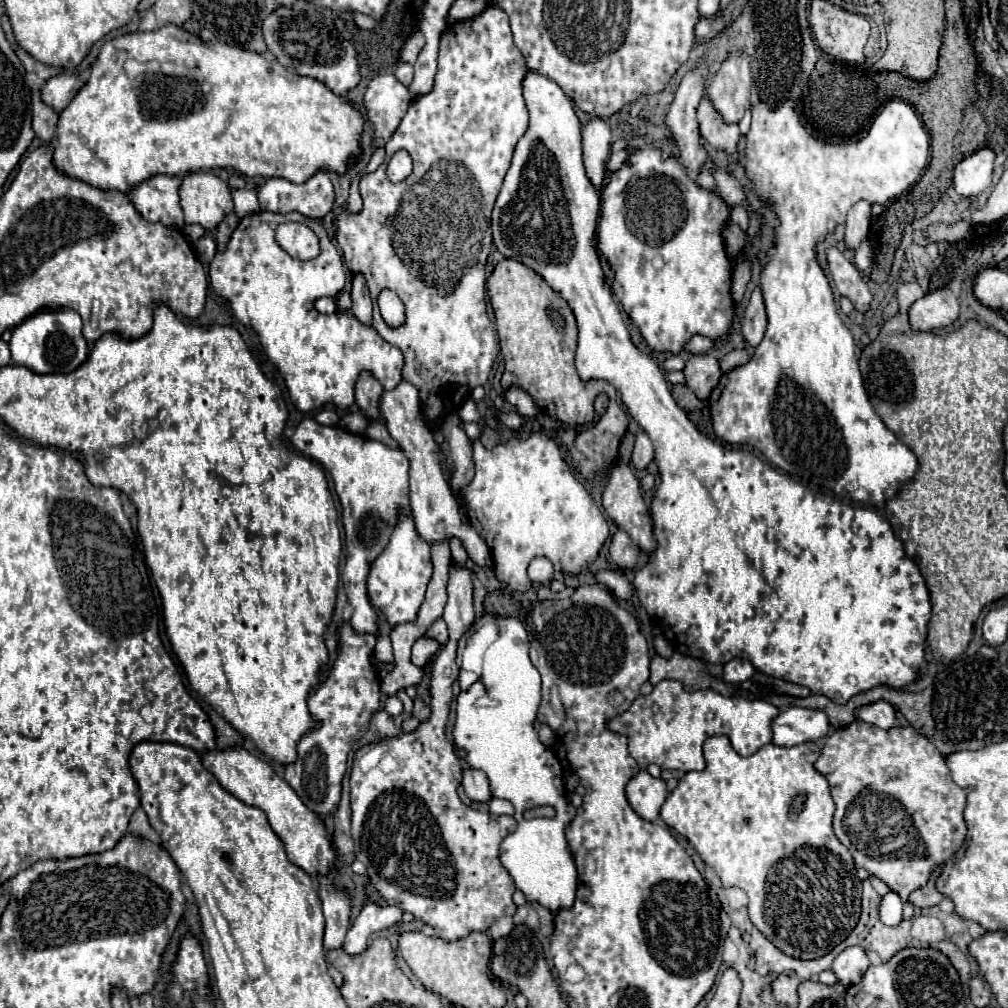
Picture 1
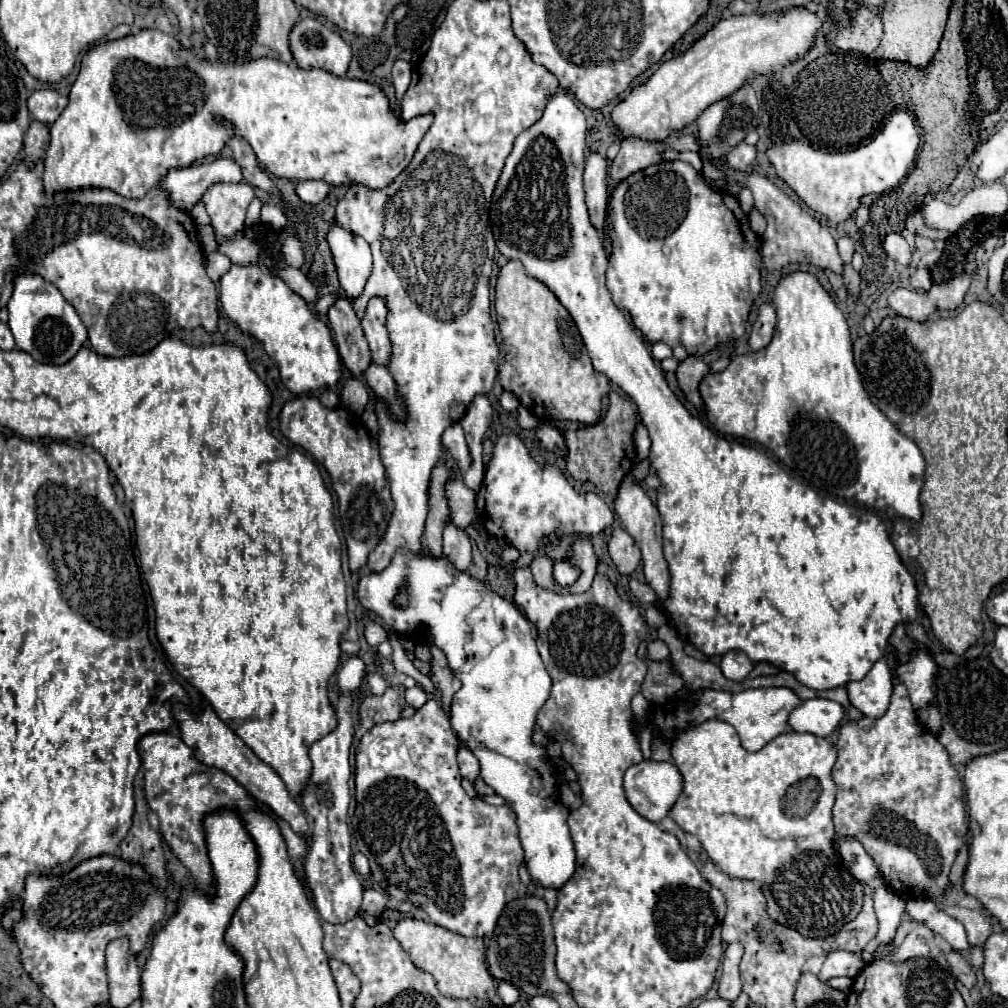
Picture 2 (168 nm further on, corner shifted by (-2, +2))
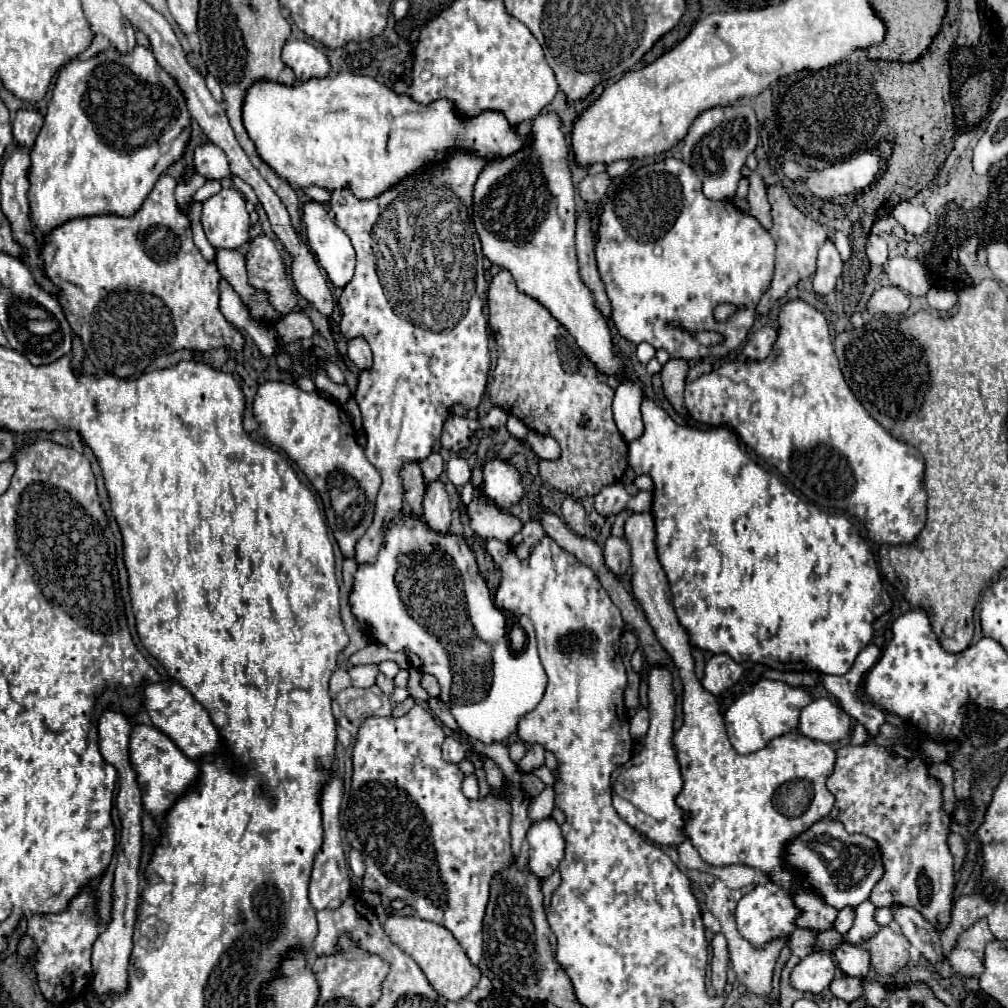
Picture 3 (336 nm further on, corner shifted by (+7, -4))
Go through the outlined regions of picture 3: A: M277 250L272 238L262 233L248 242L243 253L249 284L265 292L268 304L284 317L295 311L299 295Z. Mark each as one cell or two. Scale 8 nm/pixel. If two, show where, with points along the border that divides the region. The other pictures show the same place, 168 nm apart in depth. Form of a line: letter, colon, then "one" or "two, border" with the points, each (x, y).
A: one

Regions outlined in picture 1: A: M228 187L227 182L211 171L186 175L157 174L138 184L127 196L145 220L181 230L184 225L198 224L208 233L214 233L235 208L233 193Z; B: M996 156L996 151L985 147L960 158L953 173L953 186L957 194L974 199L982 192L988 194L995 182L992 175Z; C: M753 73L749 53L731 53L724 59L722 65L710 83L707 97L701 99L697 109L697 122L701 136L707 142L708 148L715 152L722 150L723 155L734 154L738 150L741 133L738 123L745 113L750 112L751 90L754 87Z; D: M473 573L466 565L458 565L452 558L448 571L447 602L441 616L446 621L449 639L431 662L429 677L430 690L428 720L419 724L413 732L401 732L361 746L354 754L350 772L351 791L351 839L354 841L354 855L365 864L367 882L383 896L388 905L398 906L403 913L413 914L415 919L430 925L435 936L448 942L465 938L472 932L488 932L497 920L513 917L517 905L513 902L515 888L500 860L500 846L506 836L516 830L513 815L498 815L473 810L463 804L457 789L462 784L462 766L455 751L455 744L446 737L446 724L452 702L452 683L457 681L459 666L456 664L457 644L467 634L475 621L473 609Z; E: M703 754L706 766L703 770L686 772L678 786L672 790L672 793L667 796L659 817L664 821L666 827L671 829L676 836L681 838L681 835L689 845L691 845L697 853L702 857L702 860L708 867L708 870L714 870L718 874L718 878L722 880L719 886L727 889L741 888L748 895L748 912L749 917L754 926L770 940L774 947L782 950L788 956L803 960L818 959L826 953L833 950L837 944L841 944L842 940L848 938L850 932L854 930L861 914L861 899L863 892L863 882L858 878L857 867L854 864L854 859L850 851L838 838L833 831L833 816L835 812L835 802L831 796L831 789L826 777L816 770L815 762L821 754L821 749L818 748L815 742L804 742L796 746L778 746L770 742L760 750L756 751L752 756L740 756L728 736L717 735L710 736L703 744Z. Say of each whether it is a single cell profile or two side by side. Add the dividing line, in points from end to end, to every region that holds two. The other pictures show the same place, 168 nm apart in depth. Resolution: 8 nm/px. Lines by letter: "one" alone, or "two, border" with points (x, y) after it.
A: two, border (183, 175), (181, 185), (178, 188), (178, 194), (185, 224)
B: one
C: two, border (707, 97), (713, 109), (723, 121), (736, 125)
D: one
E: one

